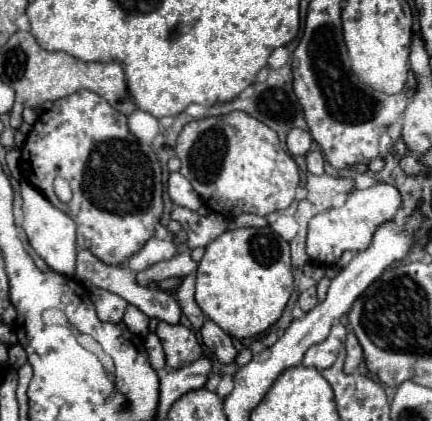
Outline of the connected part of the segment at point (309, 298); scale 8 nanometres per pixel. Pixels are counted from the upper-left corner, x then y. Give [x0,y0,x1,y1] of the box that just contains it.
[298,286,318,312]

